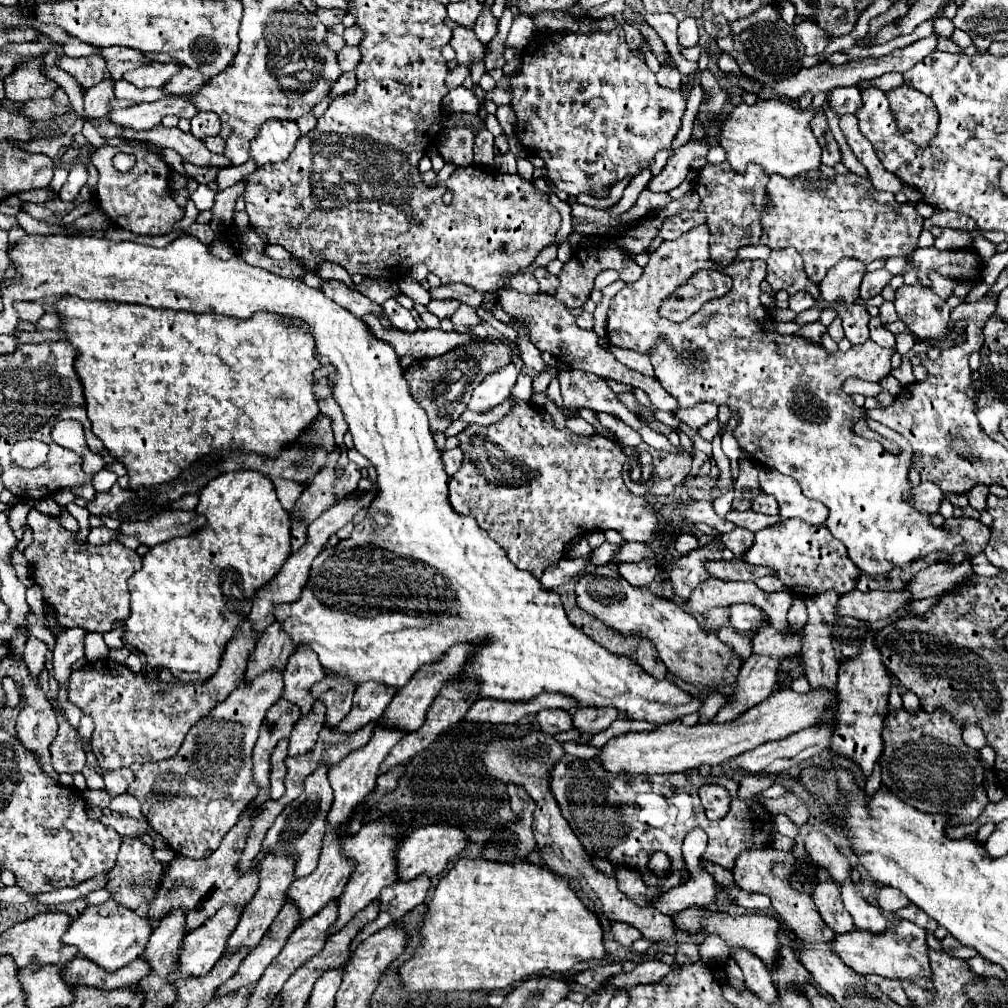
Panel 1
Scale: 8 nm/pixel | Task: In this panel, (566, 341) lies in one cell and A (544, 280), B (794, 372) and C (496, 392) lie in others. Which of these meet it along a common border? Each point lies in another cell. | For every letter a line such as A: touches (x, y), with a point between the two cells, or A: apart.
A: touches (546, 293)
B: touches (667, 392)
C: apart

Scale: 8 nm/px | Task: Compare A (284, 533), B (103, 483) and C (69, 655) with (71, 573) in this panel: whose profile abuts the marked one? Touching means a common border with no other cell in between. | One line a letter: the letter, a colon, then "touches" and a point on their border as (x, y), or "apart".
A: touches (128, 588)
B: apart
C: touches (81, 626)

